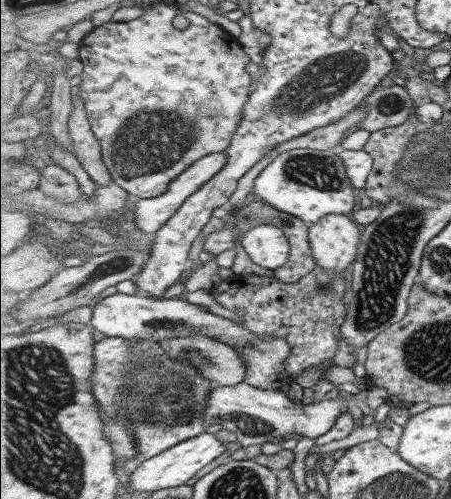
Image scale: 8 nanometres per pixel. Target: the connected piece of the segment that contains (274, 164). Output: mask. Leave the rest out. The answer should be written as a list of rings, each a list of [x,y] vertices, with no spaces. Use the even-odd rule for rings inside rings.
[[[304,148],[292,149],[292,151],[286,151],[286,153],[274,155],[273,161],[268,163],[254,180],[253,191],[256,198],[262,198],[264,202],[272,204],[278,210],[300,217],[310,224],[318,223],[318,221],[330,215],[352,215],[358,208],[356,186],[354,186],[352,178],[348,176],[348,168],[338,154],[338,150],[324,151]]]

